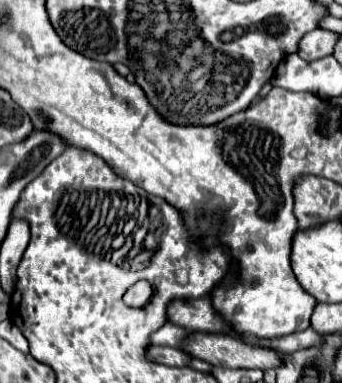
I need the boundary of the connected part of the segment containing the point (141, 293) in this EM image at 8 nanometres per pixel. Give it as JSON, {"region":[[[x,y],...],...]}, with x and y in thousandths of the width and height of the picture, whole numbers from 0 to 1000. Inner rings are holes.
{"region":[[[406,734],[365,765],[365,791],[377,802],[418,802],[442,781],[442,770],[447,770],[442,744],[430,734]]]}

